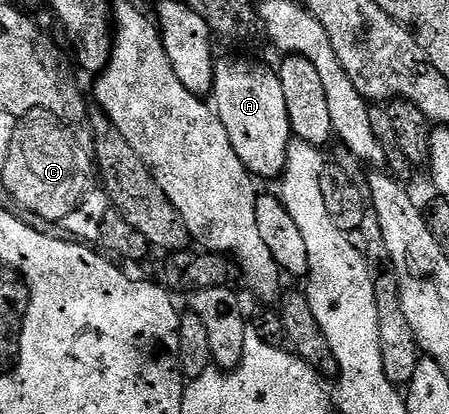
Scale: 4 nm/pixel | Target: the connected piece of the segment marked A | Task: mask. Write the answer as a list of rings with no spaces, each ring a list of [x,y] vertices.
[[[218,56],[213,66],[212,98],[214,110],[244,167],[258,178],[278,178],[285,170],[286,153],[293,138],[287,101],[276,70],[247,57]]]

